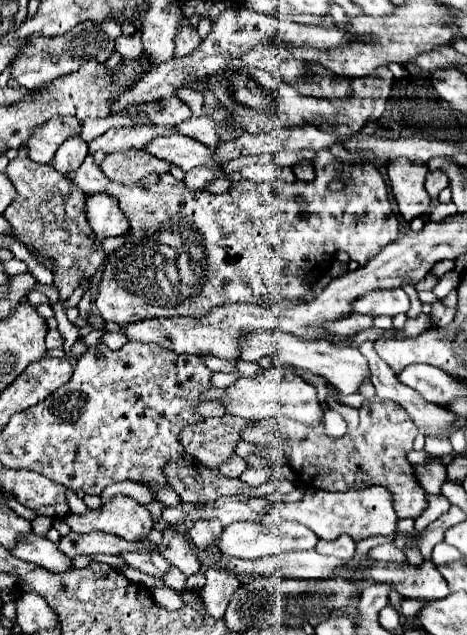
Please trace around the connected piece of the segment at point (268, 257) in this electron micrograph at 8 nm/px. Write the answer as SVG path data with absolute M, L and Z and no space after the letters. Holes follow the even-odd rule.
M328 150L318 154L316 180L310 184L296 184L300 192L296 192L294 196L300 194L308 201L304 218L299 215L300 209L297 205L283 209L279 203L273 202L273 196L276 195L273 194L274 186L270 182L256 184L250 180L240 180L232 184L224 194L210 194L206 190L186 190L184 182L178 182L172 174L150 174L132 186L122 186L108 180L104 172L100 172L100 168L94 164L92 154L84 158L76 172L72 172L70 180L88 194L112 194L114 198L118 198L122 212L130 220L126 244L114 252L114 258L110 262L104 264L96 298L100 316L116 324L162 316L200 318L208 314L214 306L232 302L250 302L268 308L286 300L286 292L282 290L284 278L288 286L288 298L302 300L312 290L312 284L316 284L320 276L332 266L332 256L336 256L336 252L344 250L350 254L350 258L354 258L354 262L364 266L372 256L376 256L376 252L380 252L380 248L396 242L400 226L396 208L388 198L388 188L380 172L372 164L366 164L354 168L350 174L348 170L340 168L336 158ZM338 172L346 172L350 176L348 186L340 192L332 192L328 184L336 178Z

